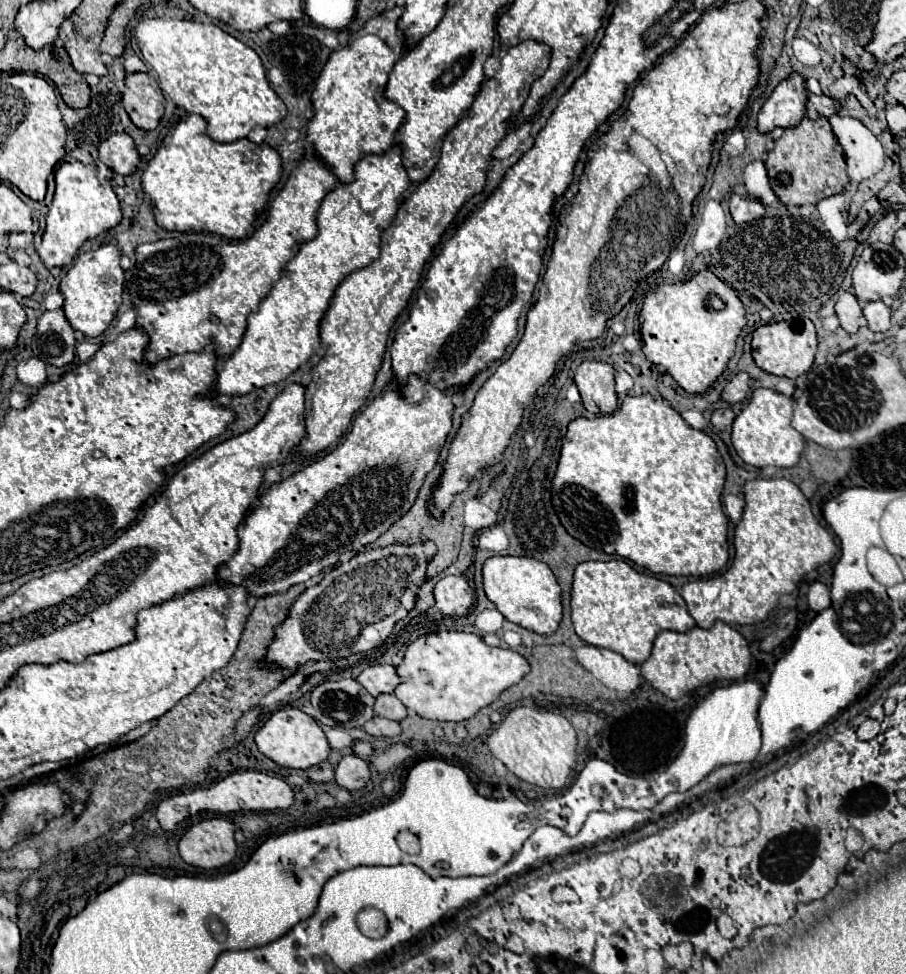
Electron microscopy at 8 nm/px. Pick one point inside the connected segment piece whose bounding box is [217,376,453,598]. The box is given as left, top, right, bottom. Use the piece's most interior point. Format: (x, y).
(336, 504)

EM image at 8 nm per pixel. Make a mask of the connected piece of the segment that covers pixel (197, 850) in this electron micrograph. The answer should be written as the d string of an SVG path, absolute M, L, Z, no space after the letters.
M223 818L203 820L191 826L179 840L181 858L199 868L225 866L235 858L235 852L233 824Z

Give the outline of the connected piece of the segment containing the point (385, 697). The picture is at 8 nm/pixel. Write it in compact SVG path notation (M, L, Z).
M381 694L381 696L377 696L373 712L375 712L375 716L397 720L397 722L407 716L407 708L399 702L399 698L395 694Z

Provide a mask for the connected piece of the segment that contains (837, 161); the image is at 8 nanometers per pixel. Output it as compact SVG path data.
M803 118L795 128L787 128L781 138L775 140L773 150L765 160L771 190L785 206L811 206L825 196L833 196L845 188L847 164L843 150L831 130L827 118Z

